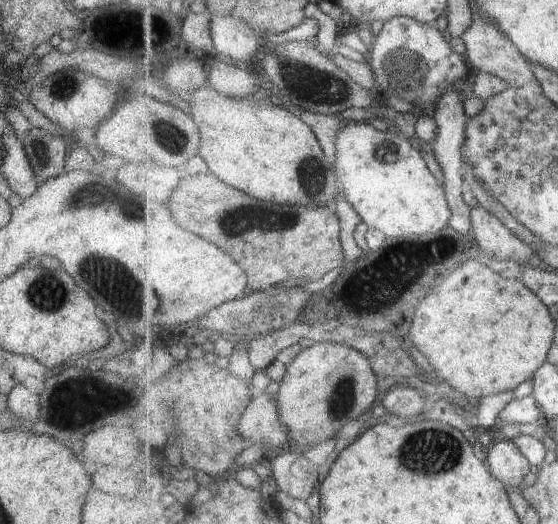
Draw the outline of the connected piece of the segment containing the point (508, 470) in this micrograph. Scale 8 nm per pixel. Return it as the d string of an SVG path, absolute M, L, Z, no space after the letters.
M502 440L489 447L487 467L507 488L523 487L523 478L534 472L532 464L511 440Z

